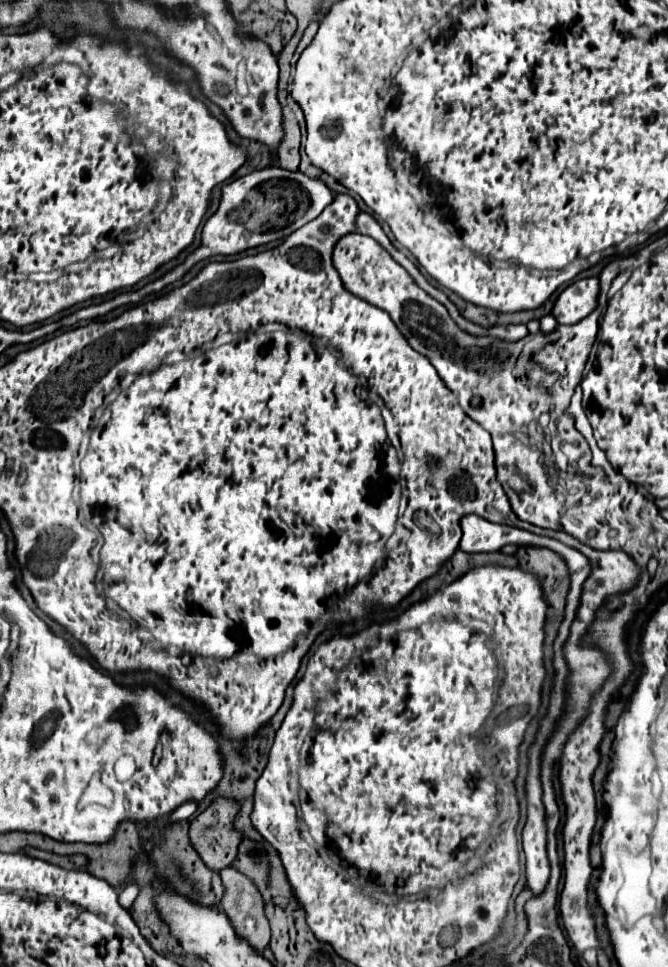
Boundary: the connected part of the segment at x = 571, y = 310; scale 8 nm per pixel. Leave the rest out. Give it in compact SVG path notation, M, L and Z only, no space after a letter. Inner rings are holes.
M584 278L570 284L554 304L554 318L558 324L576 324L598 306L600 282L598 278Z

